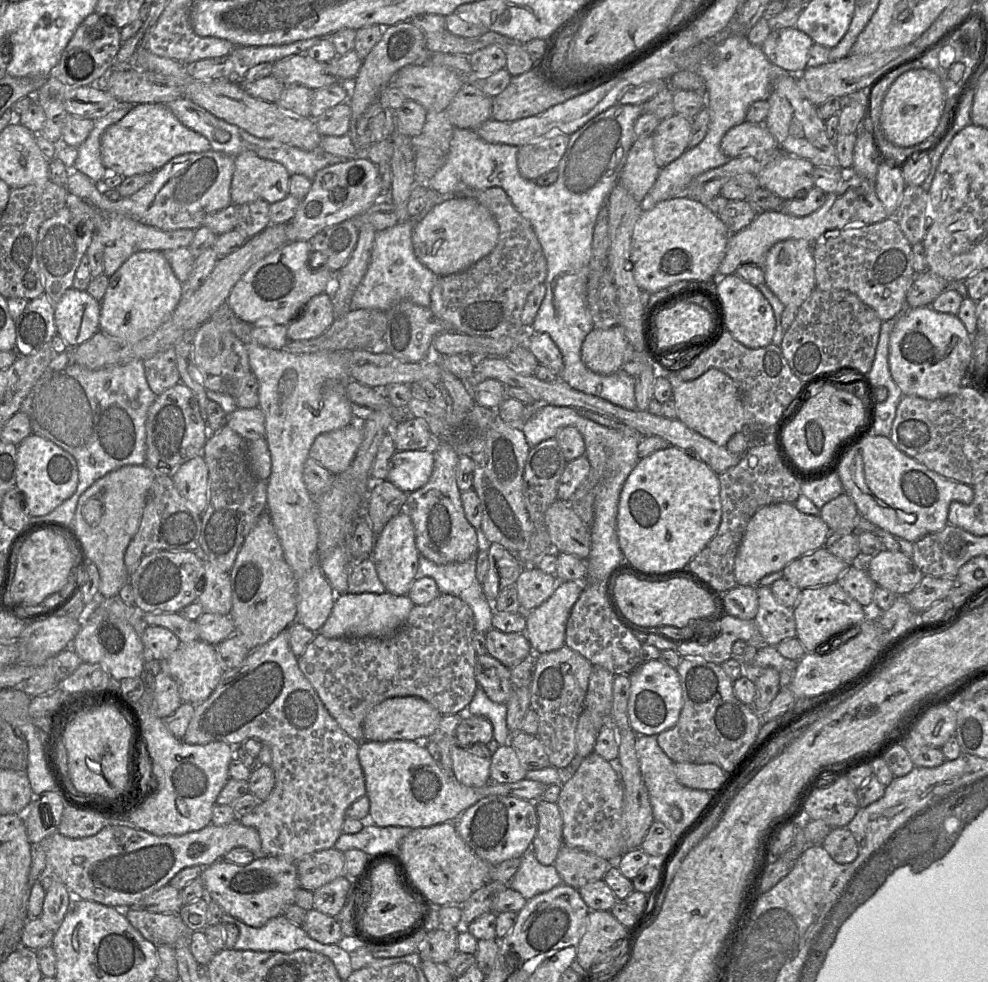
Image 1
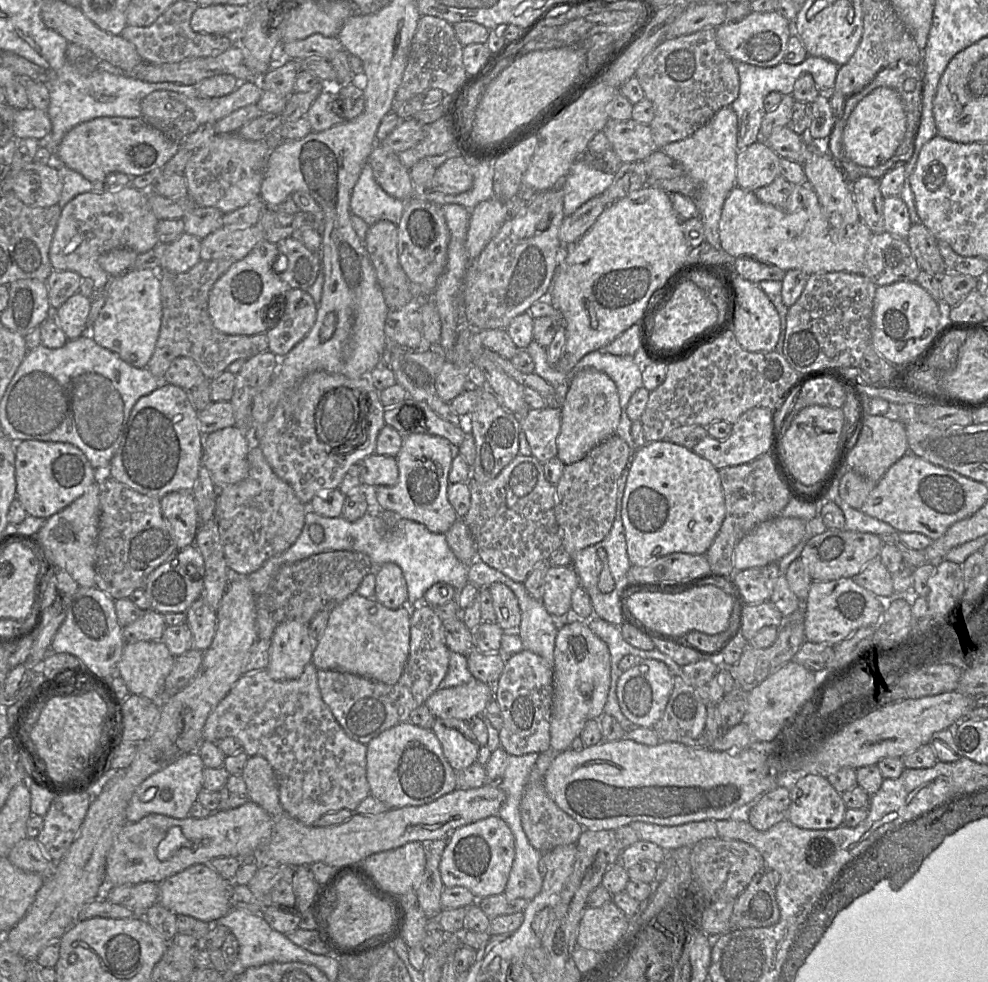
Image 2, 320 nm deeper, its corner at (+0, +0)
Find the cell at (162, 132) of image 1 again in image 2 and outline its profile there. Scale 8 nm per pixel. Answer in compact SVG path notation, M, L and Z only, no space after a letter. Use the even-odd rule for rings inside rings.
M100 117L72 128L57 150L58 160L80 173L92 184L110 173L123 173L130 178L160 171L180 148L180 144L138 118Z

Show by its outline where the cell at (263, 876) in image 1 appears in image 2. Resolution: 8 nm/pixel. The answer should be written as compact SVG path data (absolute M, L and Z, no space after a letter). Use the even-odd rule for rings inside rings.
M210 864L192 865L158 884L158 903L175 915L191 916L205 923L211 923L232 909L230 906L232 881L221 877Z

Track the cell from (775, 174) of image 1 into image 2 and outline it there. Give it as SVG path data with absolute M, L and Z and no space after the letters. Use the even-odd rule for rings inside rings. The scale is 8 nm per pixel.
M759 139L738 152L736 186L754 192L769 185L781 174L780 160L768 143Z

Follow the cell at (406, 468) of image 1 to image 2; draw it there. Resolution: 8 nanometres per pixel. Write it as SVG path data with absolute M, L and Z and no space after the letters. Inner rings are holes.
M374 453L357 465L360 465L363 485L392 487L398 481L399 470L395 457Z

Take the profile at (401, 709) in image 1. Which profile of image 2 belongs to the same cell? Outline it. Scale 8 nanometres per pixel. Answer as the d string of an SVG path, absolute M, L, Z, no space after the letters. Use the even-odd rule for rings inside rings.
M477 680L456 687L439 688L424 704L435 718L468 722L484 715L492 700L494 686Z

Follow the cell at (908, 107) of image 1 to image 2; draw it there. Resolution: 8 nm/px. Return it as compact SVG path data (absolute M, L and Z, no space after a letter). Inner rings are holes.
M875 88L857 104L847 120L843 133L845 154L857 165L876 167L894 155L905 131L906 115L899 94L891 88Z

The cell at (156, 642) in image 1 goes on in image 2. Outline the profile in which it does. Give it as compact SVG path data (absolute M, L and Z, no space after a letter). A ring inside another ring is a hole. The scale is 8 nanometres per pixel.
M149 609L134 622L122 627L124 641L159 641L162 638L166 623L162 614Z

